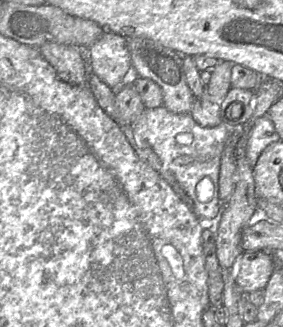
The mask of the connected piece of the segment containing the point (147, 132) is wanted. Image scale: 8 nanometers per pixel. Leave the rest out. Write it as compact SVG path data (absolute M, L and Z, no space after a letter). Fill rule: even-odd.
M163 105L153 109L145 108L138 119L131 124L139 147L150 147L161 162L160 175L169 171L180 184L198 218L213 219L222 211L219 199L220 160L226 143L232 135L238 135L245 125L202 127L190 113L175 114Z

